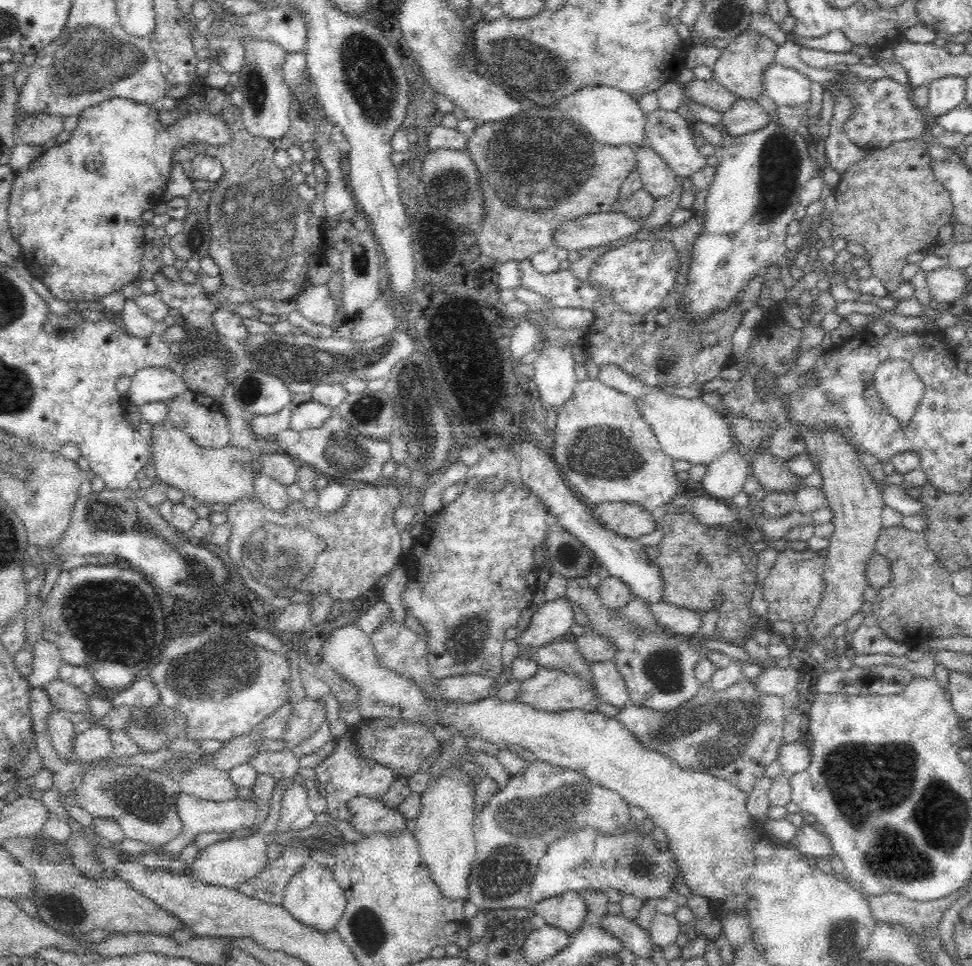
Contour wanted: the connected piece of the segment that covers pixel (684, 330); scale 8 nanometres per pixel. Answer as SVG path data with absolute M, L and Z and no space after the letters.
M696 216L677 228L666 225L630 235L632 241L670 243L678 254L679 265L675 283L657 306L658 310L669 310L671 319L666 325L654 326L654 322L650 320L652 312L642 316L627 314L618 307L618 303L614 303L610 290L601 286L599 300L592 306L595 322L586 335L590 340L590 346L586 348L594 364L600 366L602 363L614 363L648 387L662 389L666 386L690 386L700 389L700 386L718 378L720 370L724 370L733 362L731 339L742 319L742 306L738 300L734 299L733 303L720 309L720 312L712 312L712 316L708 316L706 320L695 320L693 316L682 312L682 300L688 290L692 250L704 228L705 216Z

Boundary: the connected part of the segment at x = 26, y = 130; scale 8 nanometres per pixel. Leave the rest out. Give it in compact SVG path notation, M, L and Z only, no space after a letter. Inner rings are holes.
M40 114L20 120L20 124L16 124L15 138L20 144L43 145L63 130L64 117Z

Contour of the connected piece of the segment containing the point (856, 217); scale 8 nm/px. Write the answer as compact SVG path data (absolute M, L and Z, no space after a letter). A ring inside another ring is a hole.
M918 137L896 141L886 148L868 150L864 160L852 164L841 175L840 183L834 189L836 206L831 212L832 226L825 232L828 241L831 243L836 237L840 237L847 243L863 246L869 255L871 276L882 282L888 294L892 294L904 282L901 274L907 264L907 257L914 252L924 252L938 246L939 230L950 225L953 216L948 190L936 181L929 165L932 154L927 148L927 143L922 137Z

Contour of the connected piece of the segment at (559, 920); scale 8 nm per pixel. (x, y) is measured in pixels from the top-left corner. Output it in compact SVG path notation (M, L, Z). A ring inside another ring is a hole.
M574 891L544 897L536 901L532 909L535 914L542 916L546 923L568 929L570 938L579 931L588 914L584 899Z

